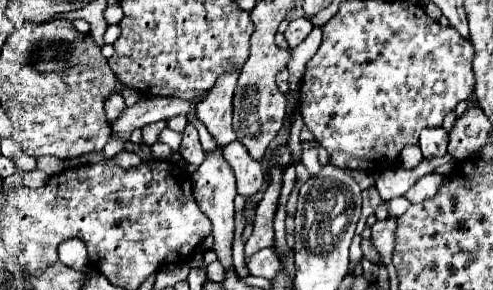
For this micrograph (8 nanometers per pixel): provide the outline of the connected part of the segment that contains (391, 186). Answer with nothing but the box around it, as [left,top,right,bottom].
[376,152,454,200]

